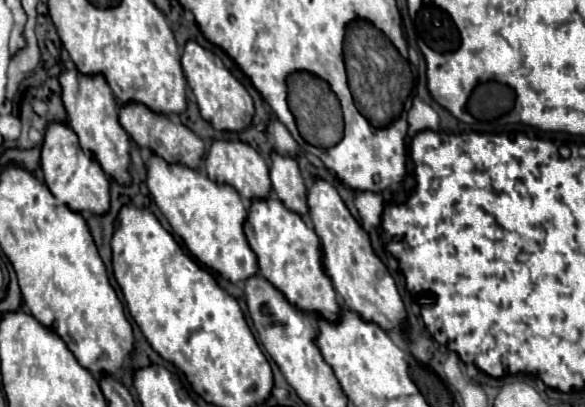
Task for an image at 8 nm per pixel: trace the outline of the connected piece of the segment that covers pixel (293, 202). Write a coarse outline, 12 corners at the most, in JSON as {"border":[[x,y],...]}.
{"border":[[271,151],[275,195],[295,213],[305,211],[297,161]]}

